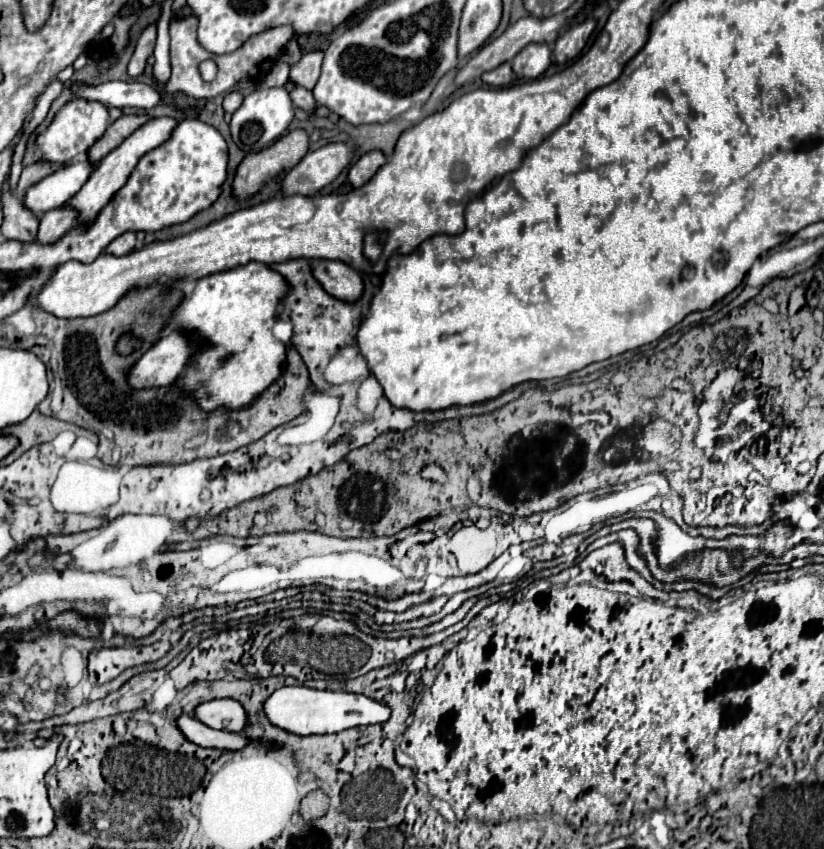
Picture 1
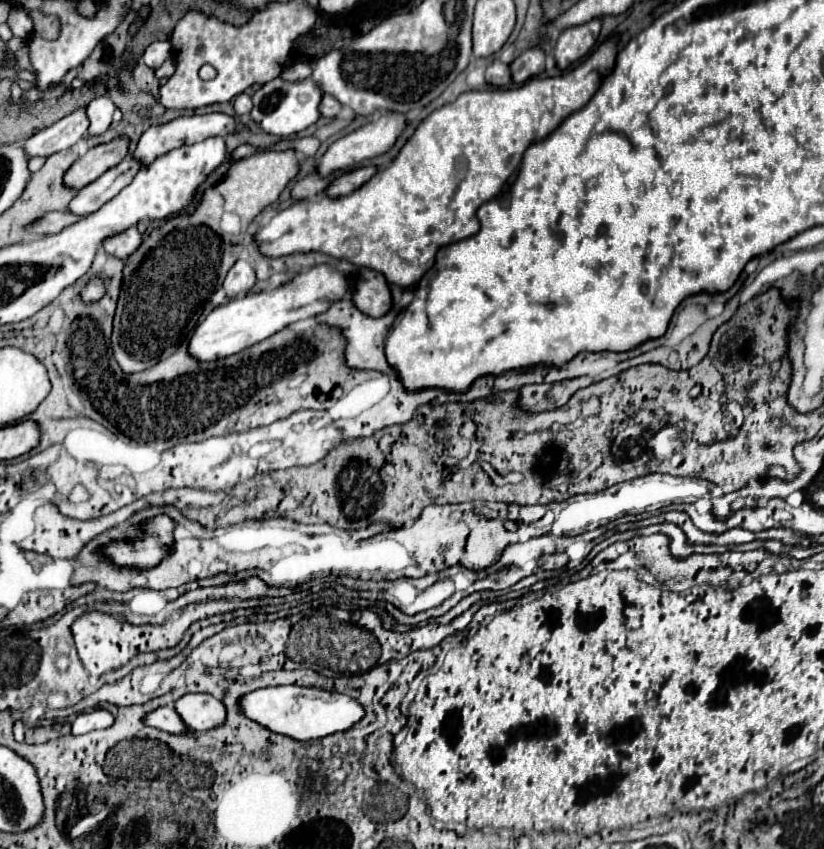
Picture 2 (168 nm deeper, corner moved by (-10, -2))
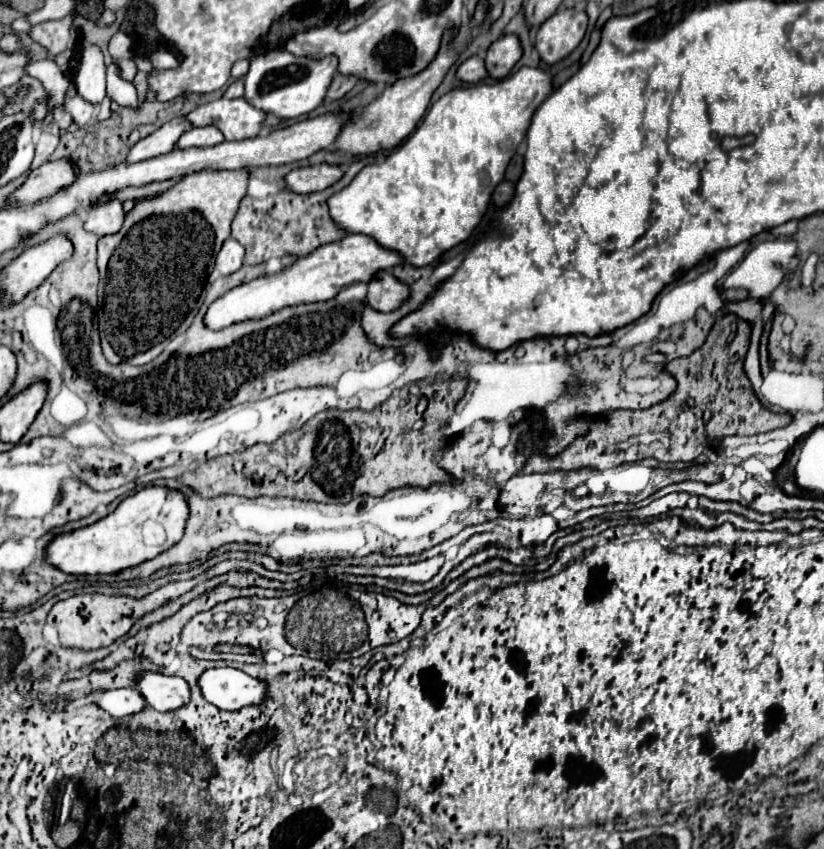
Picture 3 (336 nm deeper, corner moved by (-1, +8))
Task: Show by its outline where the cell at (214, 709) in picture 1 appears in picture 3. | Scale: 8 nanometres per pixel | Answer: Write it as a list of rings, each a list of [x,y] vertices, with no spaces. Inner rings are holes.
[[[145,670],[135,676],[135,688],[149,706],[159,712],[177,710],[189,702],[189,686],[183,678]]]

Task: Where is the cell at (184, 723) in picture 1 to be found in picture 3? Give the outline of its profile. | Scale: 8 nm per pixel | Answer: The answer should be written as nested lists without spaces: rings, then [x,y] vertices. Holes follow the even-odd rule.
[[[133,688],[97,690],[87,694],[85,700],[91,700],[97,708],[105,710],[115,718],[125,718],[133,712],[141,712],[141,708],[145,706],[145,700],[141,700],[141,696],[137,696],[137,690]]]

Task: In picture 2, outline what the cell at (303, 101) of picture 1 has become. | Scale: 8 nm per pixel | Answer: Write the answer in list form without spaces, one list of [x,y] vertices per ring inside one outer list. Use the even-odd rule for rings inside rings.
[[[324,94],[324,96],[322,96],[322,102],[320,102],[320,116],[324,116],[324,118],[334,118],[334,116],[338,116],[340,110],[342,110],[340,102],[336,102],[330,94]]]

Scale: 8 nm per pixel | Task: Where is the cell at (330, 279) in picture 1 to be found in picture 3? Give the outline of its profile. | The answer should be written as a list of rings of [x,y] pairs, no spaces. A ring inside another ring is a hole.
[[[385,270],[369,282],[367,304],[379,312],[393,312],[409,298],[409,294],[409,286]]]

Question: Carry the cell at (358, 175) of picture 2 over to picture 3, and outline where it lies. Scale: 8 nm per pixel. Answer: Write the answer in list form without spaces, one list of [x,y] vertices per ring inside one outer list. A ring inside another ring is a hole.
[[[329,164],[295,168],[285,176],[285,188],[297,194],[311,194],[333,186],[341,176],[343,170],[339,166],[329,166]]]

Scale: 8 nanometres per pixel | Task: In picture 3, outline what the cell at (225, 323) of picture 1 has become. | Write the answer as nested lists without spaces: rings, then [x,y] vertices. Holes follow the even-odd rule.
[[[227,238],[227,240],[223,242],[223,246],[221,246],[217,258],[215,258],[215,268],[217,268],[223,276],[233,274],[233,272],[237,272],[237,268],[243,266],[243,254],[245,254],[243,246],[241,246],[237,240]]]

